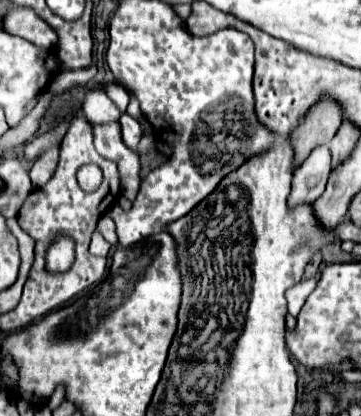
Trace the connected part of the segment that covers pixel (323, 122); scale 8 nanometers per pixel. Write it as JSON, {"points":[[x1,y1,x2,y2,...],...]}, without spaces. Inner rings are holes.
{"points":[[320,98,304,116,302,122,292,130,292,146,294,146,294,164,298,166,300,162,306,160,306,154,312,152,312,148,316,148,318,144,328,144,332,140,332,136,336,134,336,130,342,124,342,108,338,108,330,98]]}

